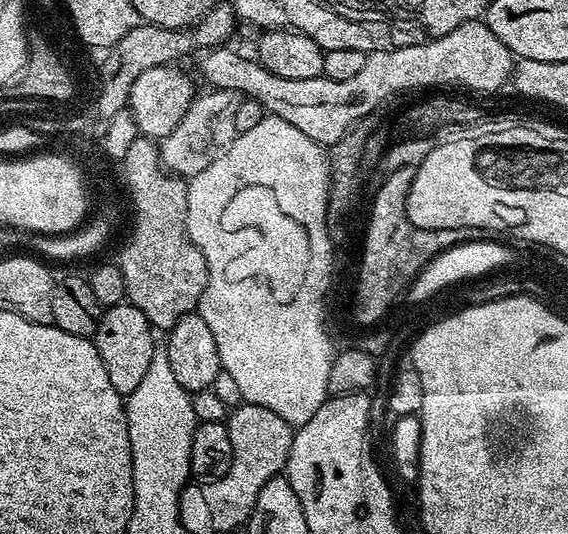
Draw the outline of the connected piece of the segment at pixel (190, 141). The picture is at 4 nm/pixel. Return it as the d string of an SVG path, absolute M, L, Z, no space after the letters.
M213 88L205 92L207 94L199 93L195 97L188 112L184 112L184 120L180 120L180 124L176 124L176 128L172 128L172 132L168 132L168 136L160 142L162 165L169 173L179 175L186 180L204 172L204 168L215 162L234 143L236 137L234 113L242 103L242 94Z

